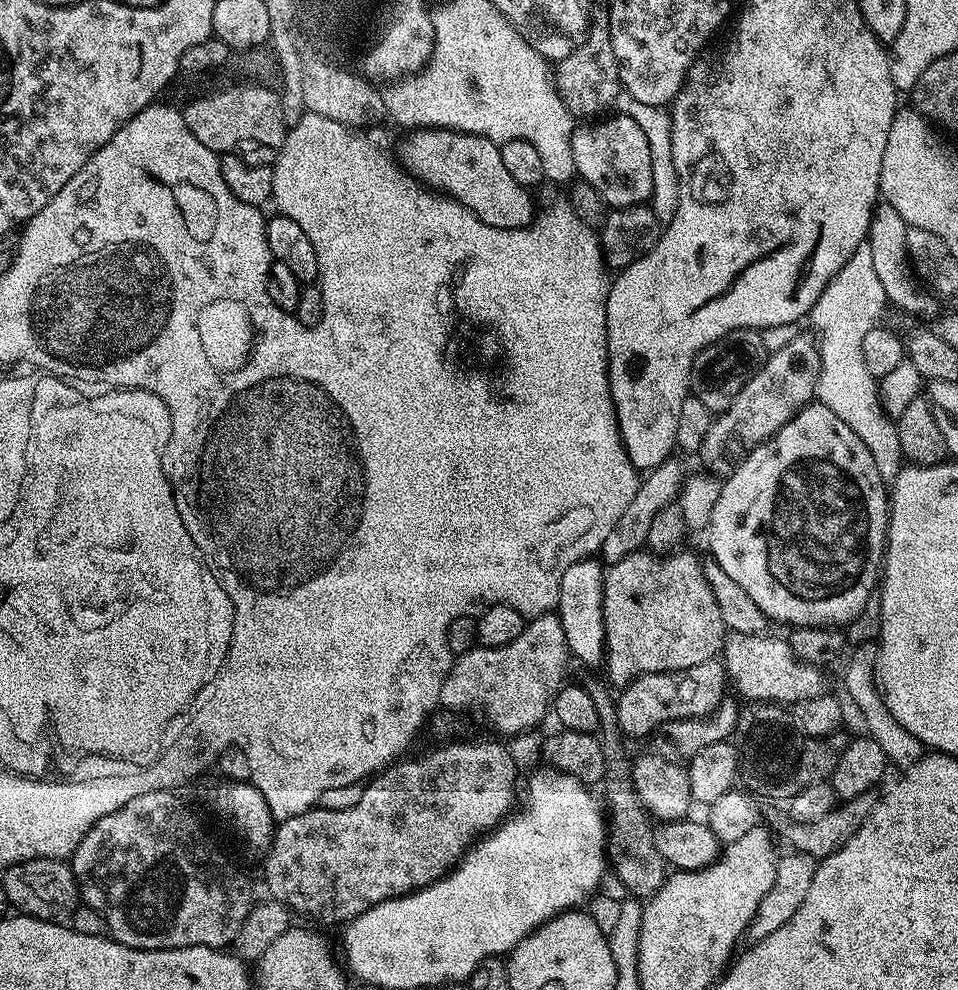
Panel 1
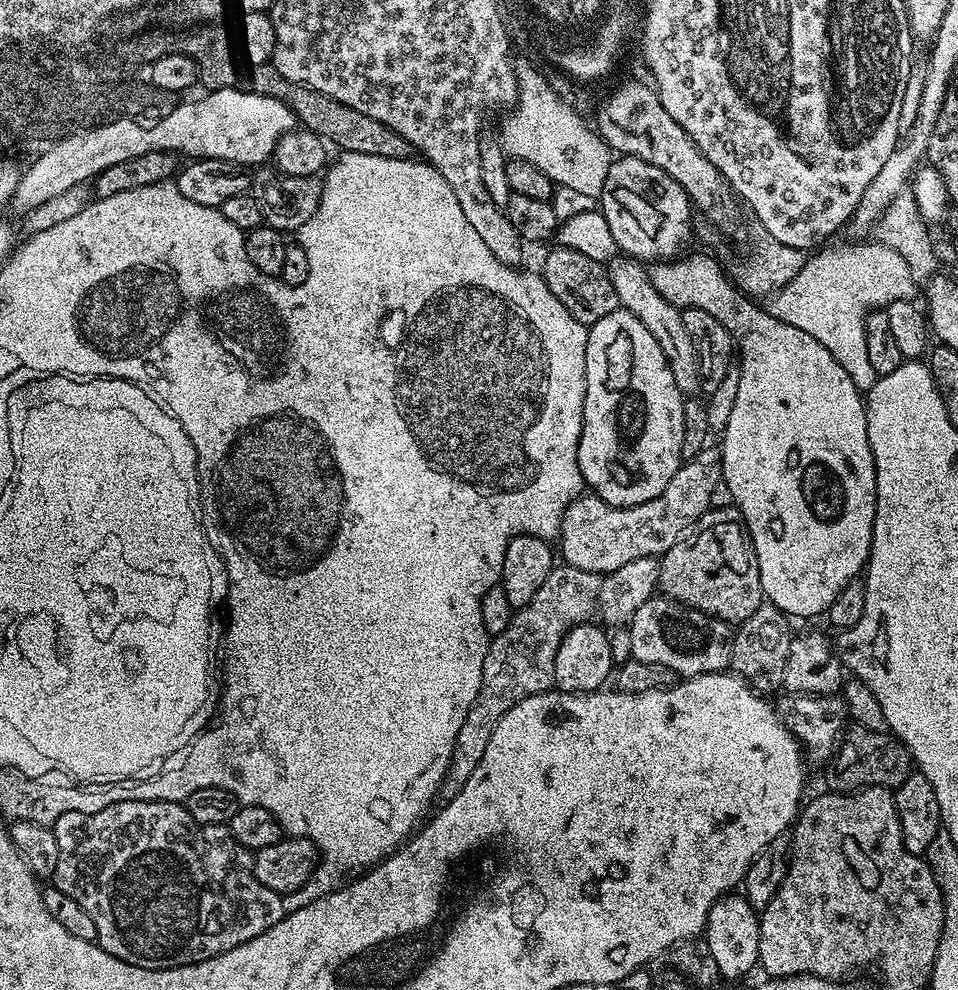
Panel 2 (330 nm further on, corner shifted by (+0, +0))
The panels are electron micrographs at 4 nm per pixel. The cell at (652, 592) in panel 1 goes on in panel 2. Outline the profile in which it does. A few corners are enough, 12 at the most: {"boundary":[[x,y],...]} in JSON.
{"boundary":[[734,506],[659,562],[659,591],[739,626],[765,603]]}

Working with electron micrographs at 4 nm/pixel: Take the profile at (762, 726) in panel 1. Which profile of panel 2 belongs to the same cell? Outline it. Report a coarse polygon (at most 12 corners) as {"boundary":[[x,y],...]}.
{"boundary":[[859,726],[836,749],[831,791],[897,789],[912,753]]}

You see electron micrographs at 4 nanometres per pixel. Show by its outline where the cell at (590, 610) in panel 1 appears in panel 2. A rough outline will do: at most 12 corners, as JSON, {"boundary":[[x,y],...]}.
{"boundary":[[622,307],[588,328],[585,485],[650,502],[681,466],[685,393]]}

